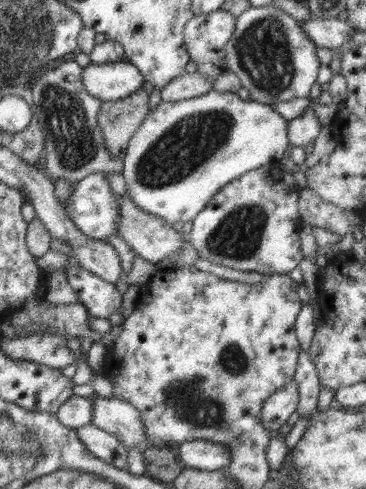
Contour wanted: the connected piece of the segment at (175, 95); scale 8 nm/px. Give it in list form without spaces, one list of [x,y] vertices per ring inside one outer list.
[[[197,71],[194,74],[185,72],[162,88],[162,101],[174,102],[202,96],[207,92],[213,91],[213,84],[214,81],[212,79],[202,79],[202,75]]]

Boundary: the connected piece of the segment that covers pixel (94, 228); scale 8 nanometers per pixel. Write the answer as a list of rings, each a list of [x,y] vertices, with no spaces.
[[[92,173],[76,183],[75,191],[66,206],[68,216],[88,237],[105,241],[108,236],[119,234],[117,226],[120,220],[117,196],[111,189],[103,173]]]

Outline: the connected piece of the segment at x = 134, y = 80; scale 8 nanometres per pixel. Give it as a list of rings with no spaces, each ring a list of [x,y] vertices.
[[[115,63],[92,64],[82,70],[82,86],[101,102],[125,99],[142,88],[142,74],[134,64]]]

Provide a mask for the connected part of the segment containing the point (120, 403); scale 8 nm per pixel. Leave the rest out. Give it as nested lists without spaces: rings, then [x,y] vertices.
[[[90,395],[93,402],[91,424],[115,436],[124,446],[146,449],[147,436],[140,412],[134,405],[114,397]]]

